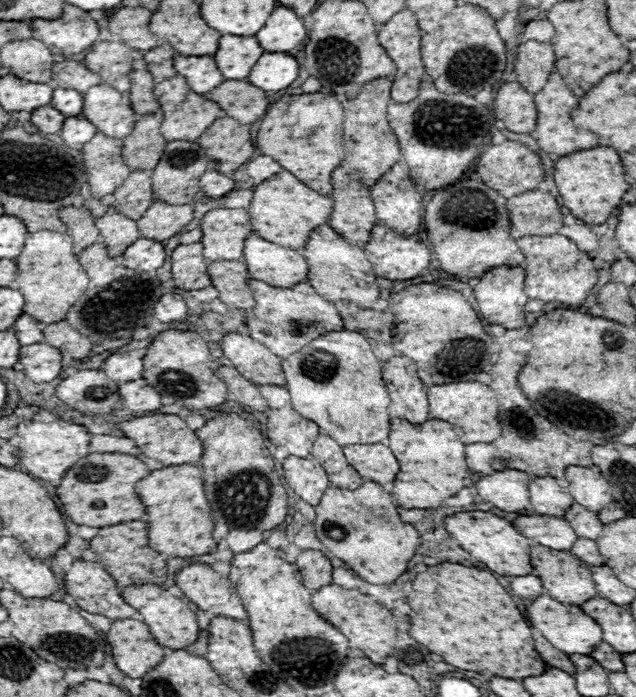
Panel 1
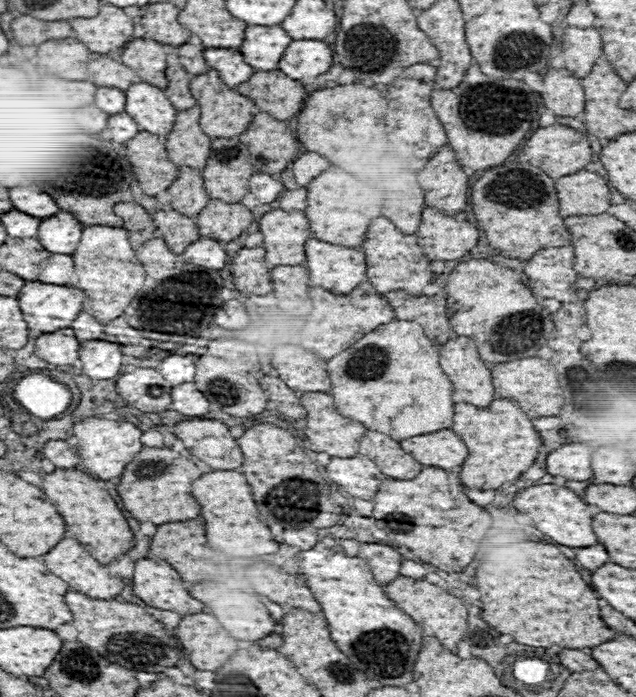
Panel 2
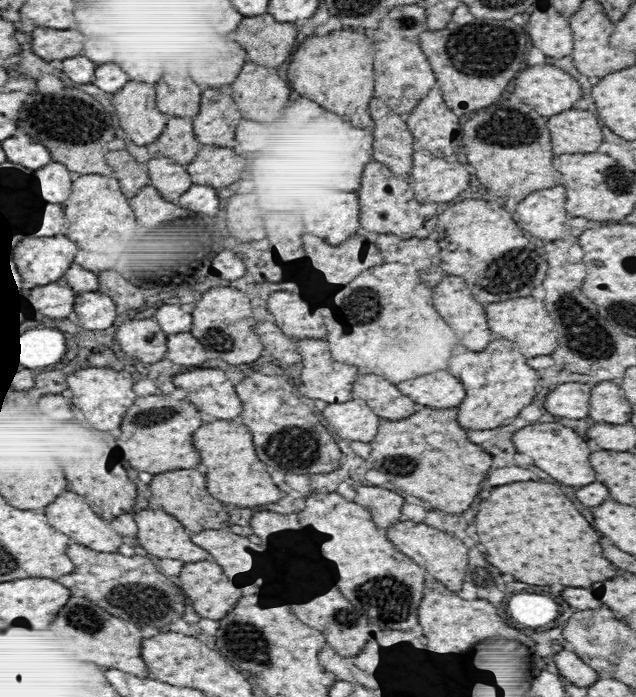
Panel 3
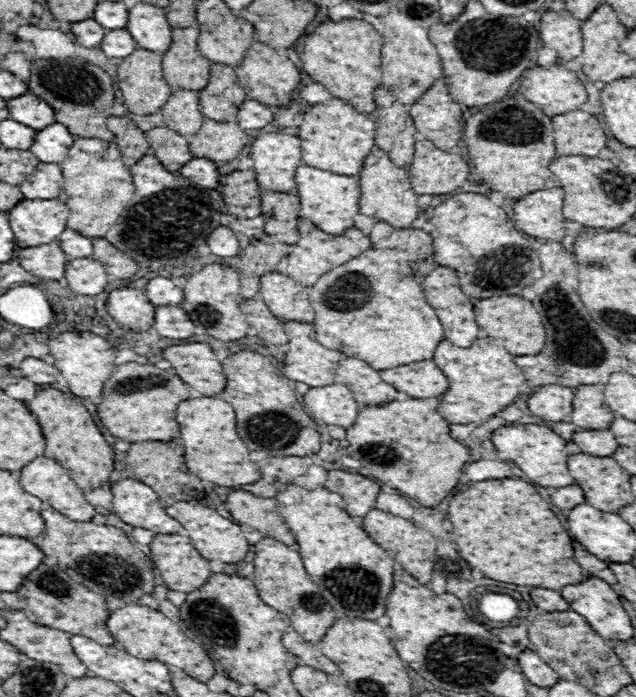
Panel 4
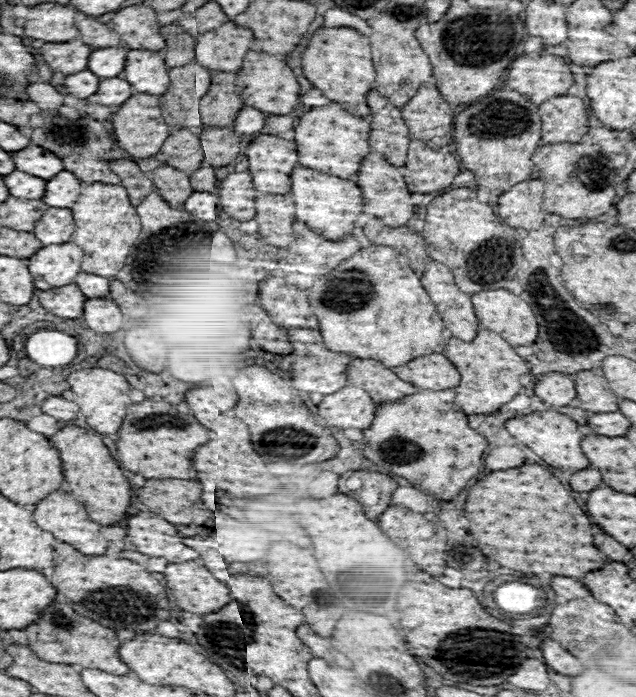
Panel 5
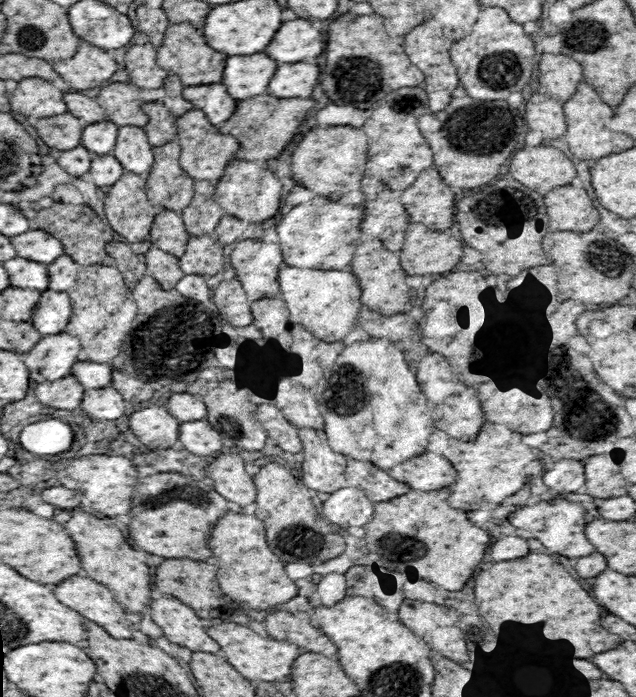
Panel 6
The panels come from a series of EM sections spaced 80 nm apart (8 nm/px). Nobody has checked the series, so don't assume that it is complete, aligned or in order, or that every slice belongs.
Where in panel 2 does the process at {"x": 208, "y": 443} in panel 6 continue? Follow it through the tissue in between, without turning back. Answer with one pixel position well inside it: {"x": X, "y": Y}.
{"x": 187, "y": 400}

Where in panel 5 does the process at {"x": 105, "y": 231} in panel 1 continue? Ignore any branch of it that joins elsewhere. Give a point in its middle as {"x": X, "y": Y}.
{"x": 175, "y": 187}

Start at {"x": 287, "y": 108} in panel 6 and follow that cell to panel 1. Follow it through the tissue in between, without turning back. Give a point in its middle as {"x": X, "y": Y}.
{"x": 240, "y": 99}

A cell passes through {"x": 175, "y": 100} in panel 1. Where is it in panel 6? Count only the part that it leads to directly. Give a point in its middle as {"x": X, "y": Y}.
{"x": 198, "y": 142}

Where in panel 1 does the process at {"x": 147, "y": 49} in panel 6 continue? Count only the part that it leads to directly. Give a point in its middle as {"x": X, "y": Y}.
{"x": 132, "y": 23}

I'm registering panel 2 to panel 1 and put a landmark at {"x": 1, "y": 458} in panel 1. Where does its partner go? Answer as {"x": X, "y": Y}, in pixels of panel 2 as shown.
{"x": 59, "y": 457}

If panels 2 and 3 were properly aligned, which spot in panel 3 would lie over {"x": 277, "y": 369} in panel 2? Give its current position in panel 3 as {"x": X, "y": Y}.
{"x": 270, "y": 314}

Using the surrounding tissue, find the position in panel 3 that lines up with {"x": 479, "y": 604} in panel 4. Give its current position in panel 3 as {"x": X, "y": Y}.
{"x": 514, "y": 609}

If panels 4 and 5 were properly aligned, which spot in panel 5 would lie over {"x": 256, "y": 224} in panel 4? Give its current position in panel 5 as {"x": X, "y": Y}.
{"x": 248, "y": 226}

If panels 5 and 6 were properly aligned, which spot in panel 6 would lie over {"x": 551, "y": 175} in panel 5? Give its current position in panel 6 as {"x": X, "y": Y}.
{"x": 562, "y": 261}

